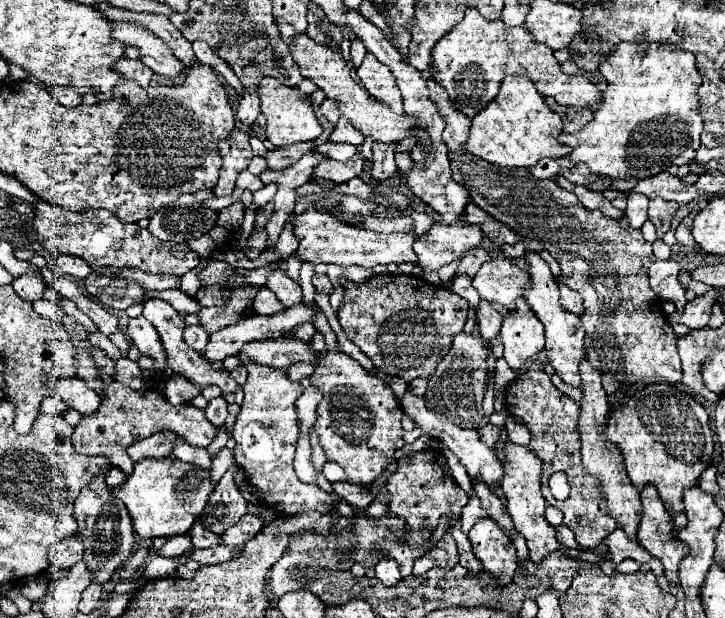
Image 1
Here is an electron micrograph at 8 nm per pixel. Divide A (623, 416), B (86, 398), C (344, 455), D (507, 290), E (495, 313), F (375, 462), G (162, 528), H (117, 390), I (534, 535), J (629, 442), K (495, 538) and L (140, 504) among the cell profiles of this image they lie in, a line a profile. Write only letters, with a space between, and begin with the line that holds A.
A J
B
C F
D
E
G L
H
I
K

